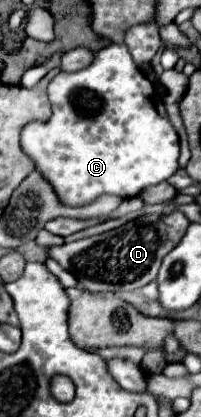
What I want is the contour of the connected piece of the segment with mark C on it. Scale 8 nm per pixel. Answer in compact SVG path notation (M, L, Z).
M110 43L108 47L100 49L98 53L94 53L94 61L76 71L76 73L58 73L50 85L48 85L48 99L50 99L50 105L52 105L52 115L48 121L32 121L28 123L24 129L22 129L22 137L20 137L20 145L26 153L26 157L30 157L34 161L34 167L36 171L40 171L44 175L44 179L52 185L54 193L60 197L60 201L68 207L80 207L80 205L88 205L92 203L96 197L100 195L116 195L116 197L122 197L122 199L128 199L128 197L136 197L142 189L150 187L150 185L158 185L160 181L166 181L170 175L176 173L178 169L178 135L174 131L174 127L170 125L168 121L168 115L166 115L166 109L164 109L164 103L162 99L158 97L156 89L154 89L154 83L150 83L146 79L146 75L134 65L132 57L130 57L130 51L126 45L118 45L118 43Z

